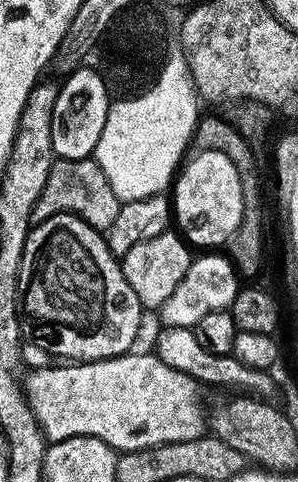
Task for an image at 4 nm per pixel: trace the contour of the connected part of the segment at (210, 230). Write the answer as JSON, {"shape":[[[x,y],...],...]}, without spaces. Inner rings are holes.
{"shape":[[[201,151],[191,157],[193,159],[189,158],[183,164],[174,179],[174,219],[177,224],[180,222],[179,230],[193,248],[216,249],[219,243],[220,246],[227,244],[232,234],[240,230],[240,222],[244,220],[246,210],[246,192],[233,161],[225,153]]]}

